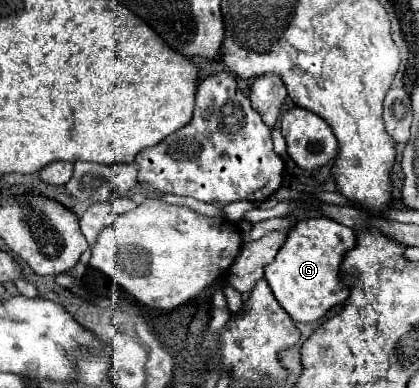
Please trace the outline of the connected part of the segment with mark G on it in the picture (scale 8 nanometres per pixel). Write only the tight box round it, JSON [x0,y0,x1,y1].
[265,216,357,322]

